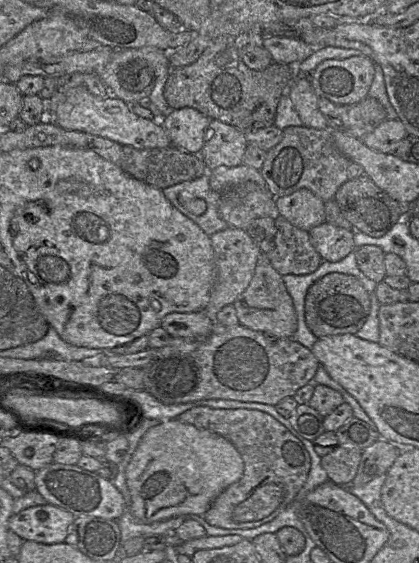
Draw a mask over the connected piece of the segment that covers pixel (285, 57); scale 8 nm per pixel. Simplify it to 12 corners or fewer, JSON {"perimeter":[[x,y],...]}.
{"perimeter":[[267,37],[274,63],[297,65],[315,50],[299,38]]}

